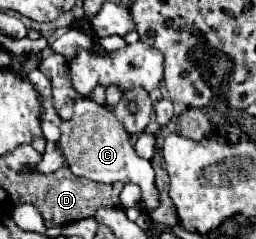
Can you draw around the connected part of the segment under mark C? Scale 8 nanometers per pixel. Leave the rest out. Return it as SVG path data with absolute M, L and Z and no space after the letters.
M33 69L31 73L27 73L25 79L31 81L43 97L43 119L59 123L59 129L61 129L59 143L63 147L65 165L77 177L85 177L85 179L91 179L97 183L105 183L105 181L137 183L143 191L141 201L143 201L145 211L151 211L159 205L159 195L155 189L155 171L153 171L151 163L137 155L137 151L131 143L131 135L125 131L125 127L119 123L119 119L109 109L105 109L103 105L99 105L91 99L81 99L75 103L73 117L69 121L61 121L61 119L57 119L57 113L53 109L53 95L51 95L49 79L39 69Z

